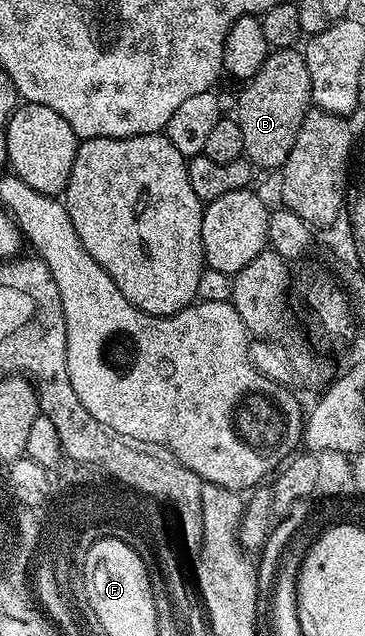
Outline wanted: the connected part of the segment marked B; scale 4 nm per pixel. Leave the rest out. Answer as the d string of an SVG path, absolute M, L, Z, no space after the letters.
M277 48L269 51L262 70L253 80L243 85L244 93L240 96L240 113L234 119L242 126L242 142L244 156L251 160L257 169L283 169L286 158L294 146L294 138L298 138L298 130L302 126L304 116L313 107L312 91L310 90L310 70L306 70L303 51L296 48Z

